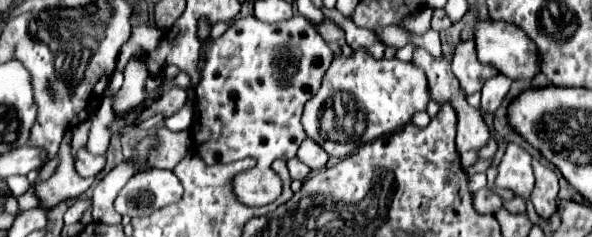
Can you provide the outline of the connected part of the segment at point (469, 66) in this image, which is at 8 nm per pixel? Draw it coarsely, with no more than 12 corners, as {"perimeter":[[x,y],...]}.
{"perimeter":[[472,40],[452,54],[452,72],[468,96],[496,74],[478,62]]}

